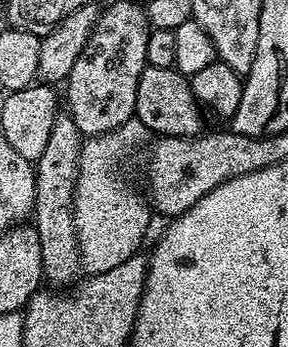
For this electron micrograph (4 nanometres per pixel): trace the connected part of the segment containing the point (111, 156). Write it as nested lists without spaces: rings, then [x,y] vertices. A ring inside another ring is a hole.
[[[133,117],[110,133],[83,140],[72,212],[80,246],[80,265],[88,275],[114,269],[114,265],[122,265],[122,261],[141,250],[140,242],[152,223],[154,211],[143,194],[136,195],[135,189],[128,187],[127,181],[116,172],[116,166],[127,151],[142,146],[149,135],[150,132]]]

